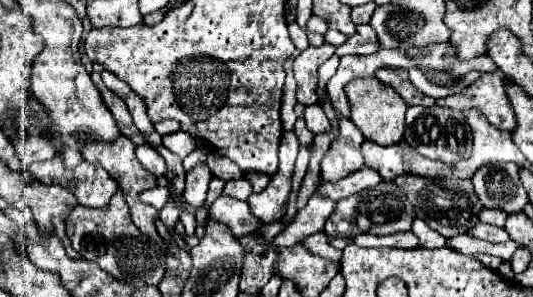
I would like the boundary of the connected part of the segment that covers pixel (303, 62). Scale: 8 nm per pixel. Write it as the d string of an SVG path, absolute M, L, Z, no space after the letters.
M309 46L305 52L301 52L293 62L293 72L297 80L297 102L303 106L317 102L317 68L331 58L335 52L333 46Z

